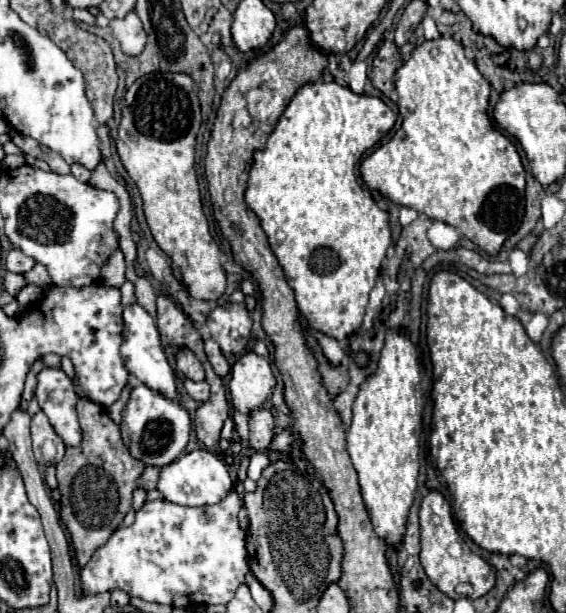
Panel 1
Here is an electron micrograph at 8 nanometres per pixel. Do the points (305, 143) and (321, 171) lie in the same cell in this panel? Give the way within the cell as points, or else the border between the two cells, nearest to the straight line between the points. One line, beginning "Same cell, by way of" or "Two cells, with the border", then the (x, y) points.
Same cell, by way of (311, 155)

